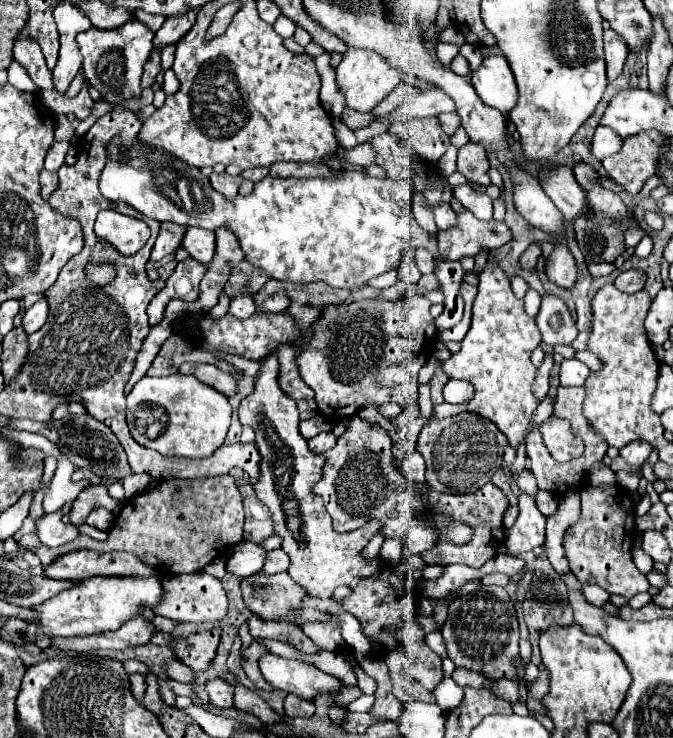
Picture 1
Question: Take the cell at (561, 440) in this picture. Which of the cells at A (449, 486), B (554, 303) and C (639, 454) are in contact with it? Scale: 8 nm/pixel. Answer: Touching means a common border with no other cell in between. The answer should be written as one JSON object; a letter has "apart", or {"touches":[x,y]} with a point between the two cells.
{"A":{"touches":[482,417]},"B":{"touches":[538,329]},"C":"apart"}

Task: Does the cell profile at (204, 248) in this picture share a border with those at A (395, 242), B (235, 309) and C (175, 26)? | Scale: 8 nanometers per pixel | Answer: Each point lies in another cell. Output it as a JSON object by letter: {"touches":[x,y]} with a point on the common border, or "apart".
{"A":{"touches":[202,227]},"B":"apart","C":"apart"}

